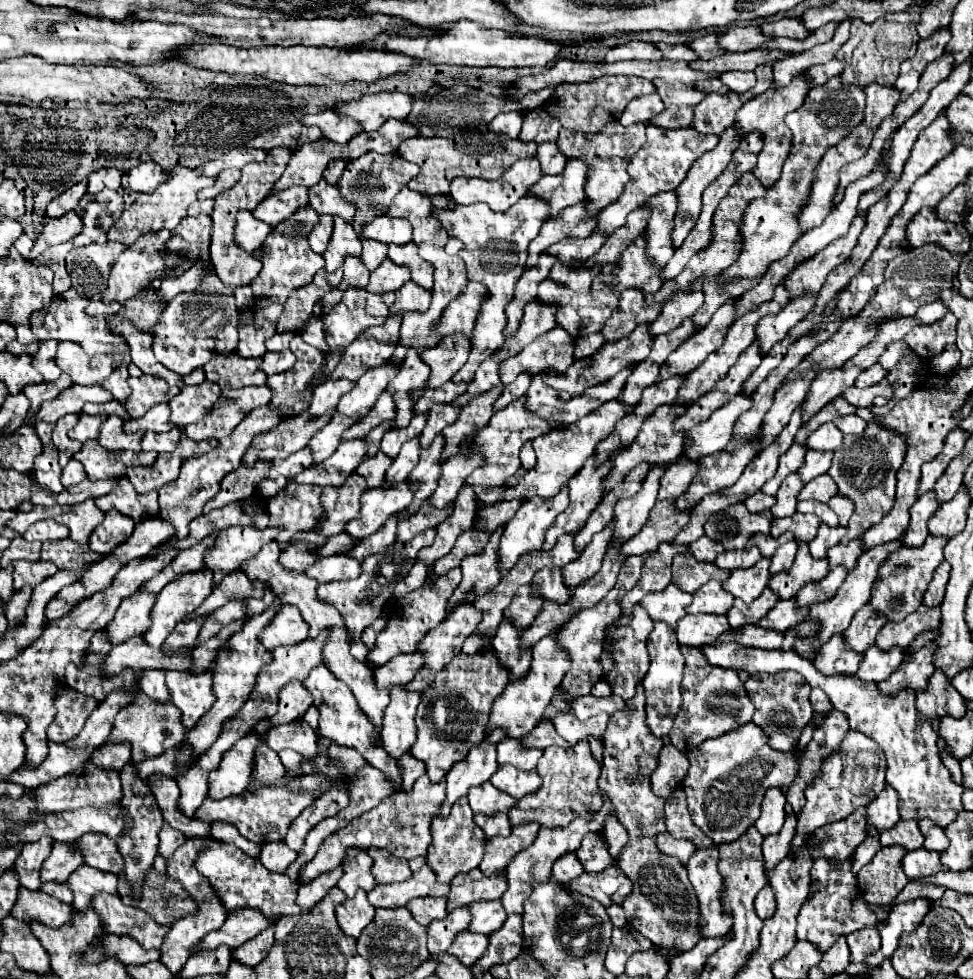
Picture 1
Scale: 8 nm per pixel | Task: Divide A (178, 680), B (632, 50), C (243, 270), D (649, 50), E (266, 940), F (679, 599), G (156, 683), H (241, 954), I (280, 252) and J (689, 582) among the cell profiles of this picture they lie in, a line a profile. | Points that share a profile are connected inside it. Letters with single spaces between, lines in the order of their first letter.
A
B D
C
E H
F
G
I
J

